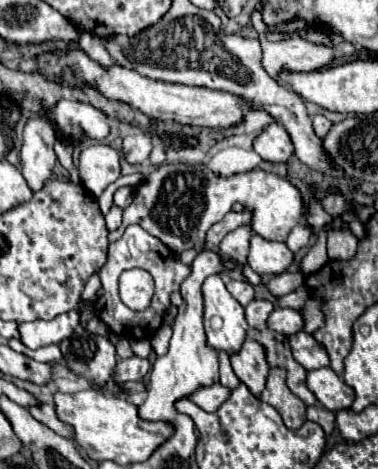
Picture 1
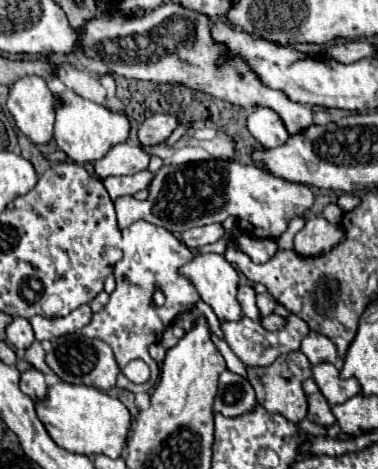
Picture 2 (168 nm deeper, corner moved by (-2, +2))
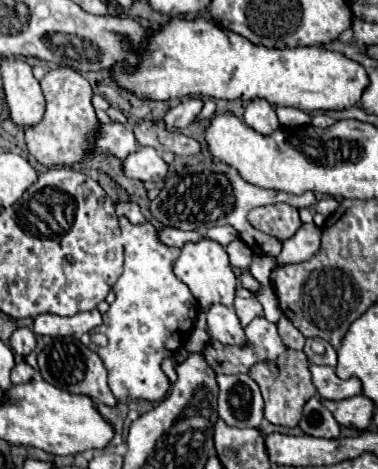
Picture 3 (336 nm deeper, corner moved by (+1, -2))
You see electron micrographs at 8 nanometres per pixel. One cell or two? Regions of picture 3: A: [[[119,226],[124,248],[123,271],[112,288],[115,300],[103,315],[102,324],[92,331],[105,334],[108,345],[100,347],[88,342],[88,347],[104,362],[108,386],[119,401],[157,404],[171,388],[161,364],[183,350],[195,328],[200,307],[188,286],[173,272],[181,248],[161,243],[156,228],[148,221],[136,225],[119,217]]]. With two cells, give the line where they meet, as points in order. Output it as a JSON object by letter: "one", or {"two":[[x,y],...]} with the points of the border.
{"A":"one"}

